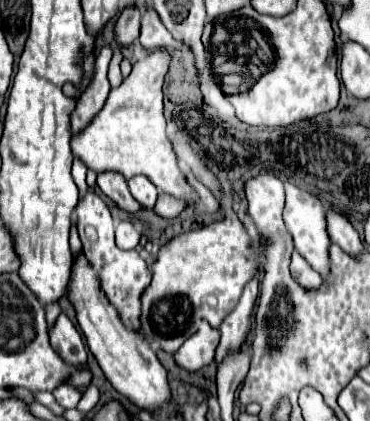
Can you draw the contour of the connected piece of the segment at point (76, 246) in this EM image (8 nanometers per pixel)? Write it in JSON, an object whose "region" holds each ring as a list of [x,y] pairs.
{"region":[[[76,220],[72,221],[71,229],[70,229],[70,237],[69,237],[70,249],[73,257],[73,261],[75,260],[76,256],[82,249],[82,243],[80,241],[78,230],[76,227]]]}

